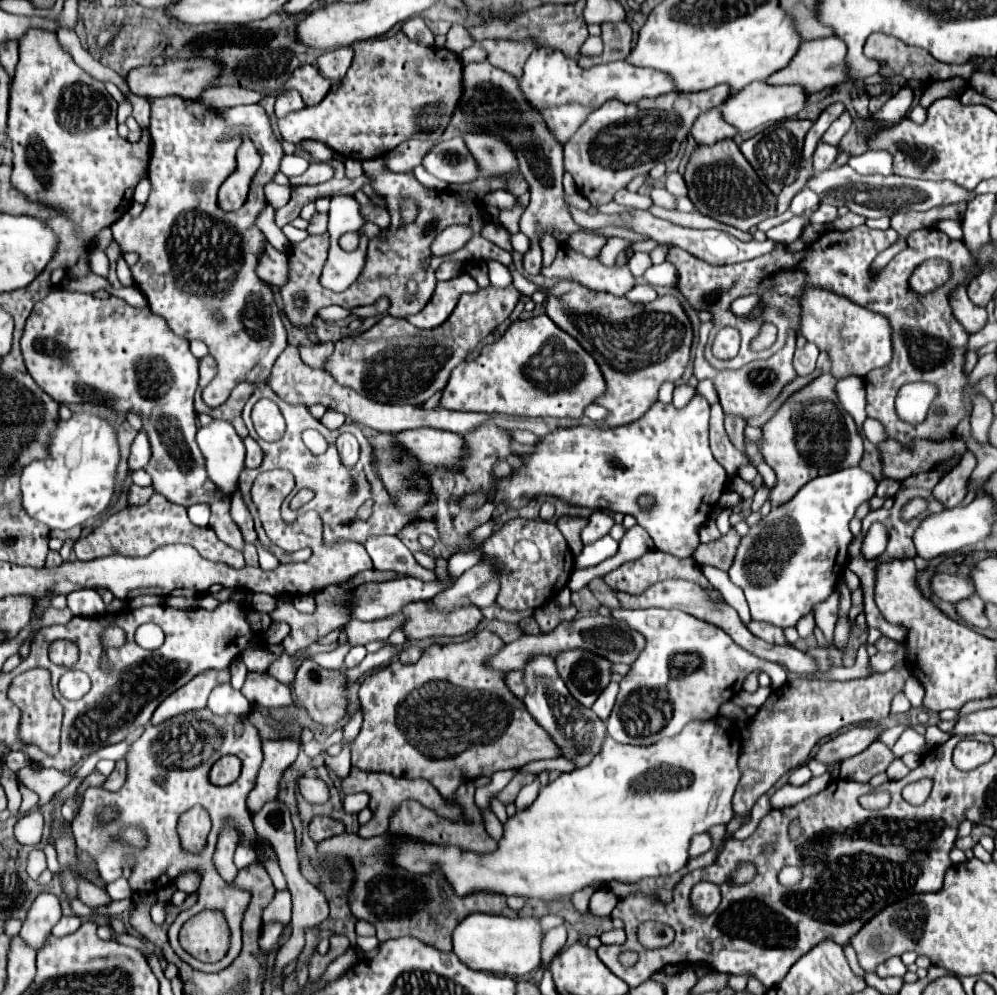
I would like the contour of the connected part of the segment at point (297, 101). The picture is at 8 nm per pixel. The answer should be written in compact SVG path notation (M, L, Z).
M290 89L290 91L282 91L276 95L276 117L284 117L292 111L300 111L304 107L302 97L298 91Z

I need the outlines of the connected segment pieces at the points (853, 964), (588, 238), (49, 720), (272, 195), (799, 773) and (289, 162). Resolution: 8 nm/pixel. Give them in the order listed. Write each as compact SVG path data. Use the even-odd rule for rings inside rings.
M844 945L842 947L844 949L844 955L846 955L846 959L848 959L848 963L850 963L850 969L856 973L856 975L860 975L860 977L864 977L864 971L860 969L860 965L858 965L858 959L856 959L856 953L854 953L854 949L852 949L852 945Z
M574 233L566 241L578 253L582 253L586 257L594 257L596 255L596 241L606 241L606 237L592 235L592 233Z
M30 669L26 673L20 673L10 683L8 697L22 711L20 725L18 725L18 739L22 743L36 745L40 751L44 751L44 747L56 747L56 733L60 733L60 723L62 723L64 709L62 709L60 701L52 693L50 671L46 671L46 669Z
M270 181L264 187L264 195L266 195L268 205L272 205L274 209L280 209L290 201L290 187L282 187L282 185Z
M802 765L802 767L798 767L798 769L794 769L794 771L792 771L792 775L790 775L788 783L790 783L790 785L804 785L806 781L810 781L810 777L812 777L810 769L808 769L806 765Z
M287 154L281 160L280 171L290 178L297 173L304 173L308 166L309 162L304 157Z

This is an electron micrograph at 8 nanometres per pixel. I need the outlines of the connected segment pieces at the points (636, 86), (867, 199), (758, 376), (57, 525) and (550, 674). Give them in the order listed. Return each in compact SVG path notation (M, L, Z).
M536 47L524 65L524 75L520 79L520 91L528 105L542 115L548 131L560 141L560 145L570 139L586 115L596 111L604 101L618 99L622 103L632 103L642 97L656 97L674 91L674 83L656 69L644 69L628 65L626 61L612 61L604 65L594 65L590 69L578 67L576 59L566 57L558 49Z
M848 165L822 171L808 179L808 189L812 189L822 203L842 207L846 205L852 213L864 215L864 217L892 217L896 211L928 211L938 205L950 205L958 201L970 201L974 199L972 191L966 191L950 181L922 181L922 179L908 179L898 175L858 175Z
M702 323L700 325L700 341L696 347L696 359L694 359L694 377L698 381L702 379L710 379L714 383L714 389L718 393L720 405L724 409L726 415L732 417L742 417L744 421L758 417L760 413L764 413L768 409L770 403L776 401L776 397L782 393L782 389L792 383L796 379L796 369L792 365L792 357L794 357L794 345L796 345L796 337L794 333L790 333L788 343L782 351L778 351L774 357L766 359L766 361L752 361L748 365L744 365L738 371L716 371L714 367L708 365L708 361L704 359L704 345L708 339L708 331L712 329L710 323Z
M74 413L68 421L60 421L52 431L52 451L48 459L34 461L22 471L22 505L30 517L46 523L50 529L70 529L86 523L106 511L114 495L114 473L120 461L116 431L104 419L92 413Z
M534 657L526 665L524 673L526 673L524 681L528 687L528 693L522 701L528 713L546 733L550 733L550 739L560 749L562 757L574 761L576 767L588 765L594 759L594 755L598 755L602 749L602 743L606 739L606 723L592 709L586 709L568 693L564 681L558 677L558 671L554 671L552 657Z

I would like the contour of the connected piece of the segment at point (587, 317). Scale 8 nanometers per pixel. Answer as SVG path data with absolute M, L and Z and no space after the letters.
M560 281L552 289L544 289L548 295L546 315L566 333L570 333L596 361L606 381L606 391L596 399L598 405L608 409L608 417L604 423L608 427L618 427L640 419L658 399L658 389L664 381L678 381L690 359L692 345L692 325L682 311L680 303L666 295L658 297L648 305L630 303L626 297L616 297L604 291L592 291L574 281Z

